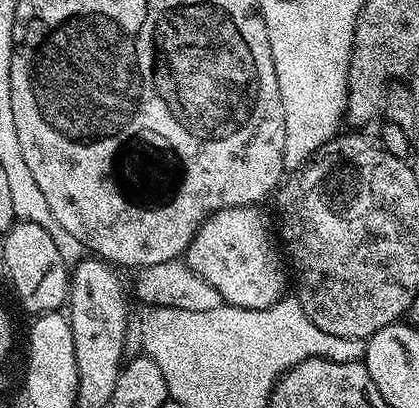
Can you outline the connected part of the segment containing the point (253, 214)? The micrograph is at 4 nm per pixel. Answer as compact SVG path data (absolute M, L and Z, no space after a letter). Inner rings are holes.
M252 205L212 212L197 228L197 235L187 252L189 268L199 273L203 281L215 285L222 300L231 307L263 309L286 294L287 267L283 262L283 251L275 238L274 224L273 227L269 224L261 209Z

